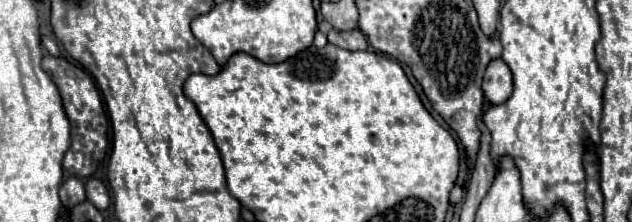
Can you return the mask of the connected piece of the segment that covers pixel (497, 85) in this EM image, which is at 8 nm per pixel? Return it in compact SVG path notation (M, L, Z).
M493 60L483 78L483 94L495 106L505 102L513 92L513 76L503 60Z

